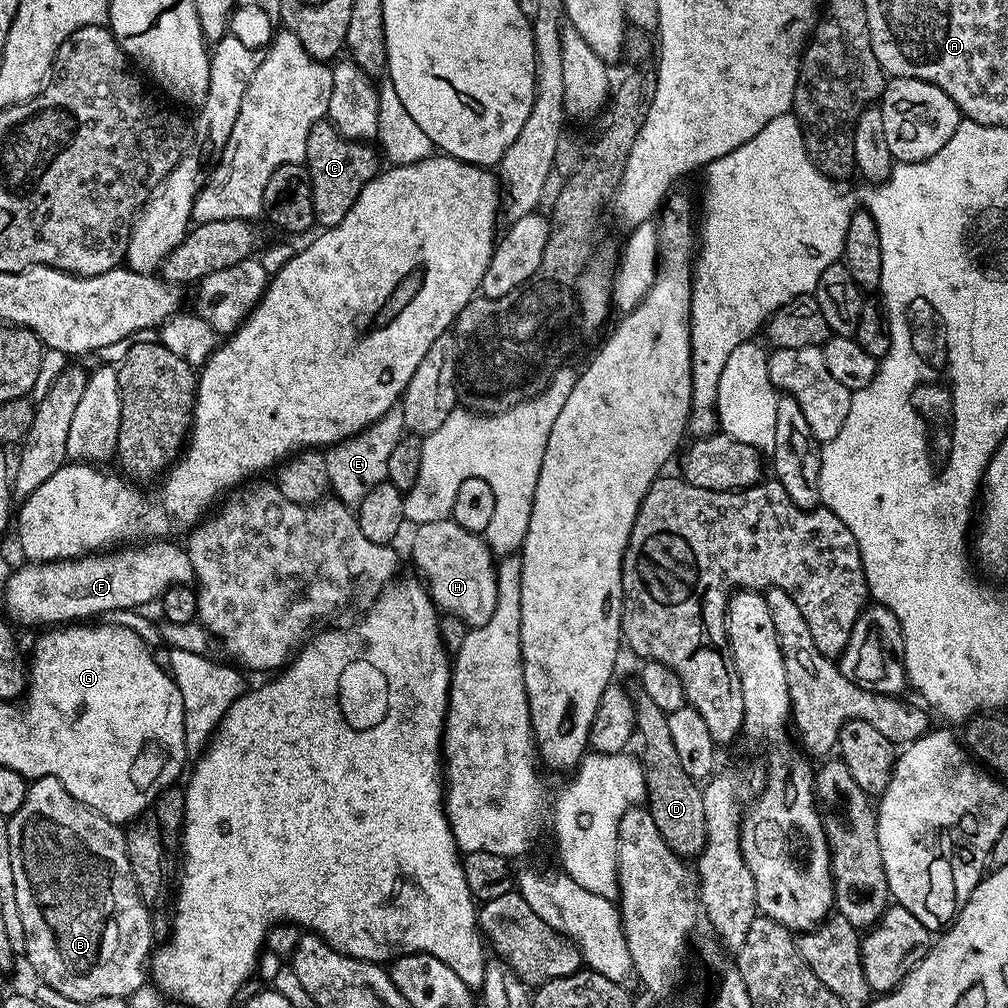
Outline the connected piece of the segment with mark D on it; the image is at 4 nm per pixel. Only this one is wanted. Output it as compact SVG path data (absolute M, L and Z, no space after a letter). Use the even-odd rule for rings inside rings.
M636 686L631 689L632 701L634 702L634 718L636 719L636 730L638 733L638 744L640 740L640 752L638 759L644 768L644 791L646 793L646 807L648 813L654 818L654 826L658 826L658 832L681 858L699 857L704 850L704 844L708 840L706 834L706 810L704 809L704 794L701 785L686 774L682 761L678 759L678 749L674 746L674 738L670 734L670 722L668 713L658 708L657 703L652 702L644 689Z

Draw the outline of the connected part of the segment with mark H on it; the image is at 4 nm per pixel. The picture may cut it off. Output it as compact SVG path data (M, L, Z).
M451 518L426 522L413 532L416 533L412 536L412 560L437 609L462 618L469 629L486 623L490 614L494 614L494 602L498 598L497 561L489 541L481 533L458 526Z

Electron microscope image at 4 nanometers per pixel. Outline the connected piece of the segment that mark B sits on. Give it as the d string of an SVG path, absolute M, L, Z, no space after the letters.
M43 776L31 781L28 793L18 806L14 815L8 817L8 833L10 834L10 866L14 866L14 898L18 898L18 914L22 914L22 930L24 931L23 955L28 955L28 964L40 975L43 983L50 985L58 994L66 994L66 998L75 1000L97 1000L98 998L129 998L139 987L146 983L146 961L153 951L154 933L152 930L153 917L148 916L149 905L144 903L138 894L136 883L130 870L130 858L126 854L124 841L125 829L119 824L112 824L102 814L98 814L90 806L78 802L58 782L56 776Z

